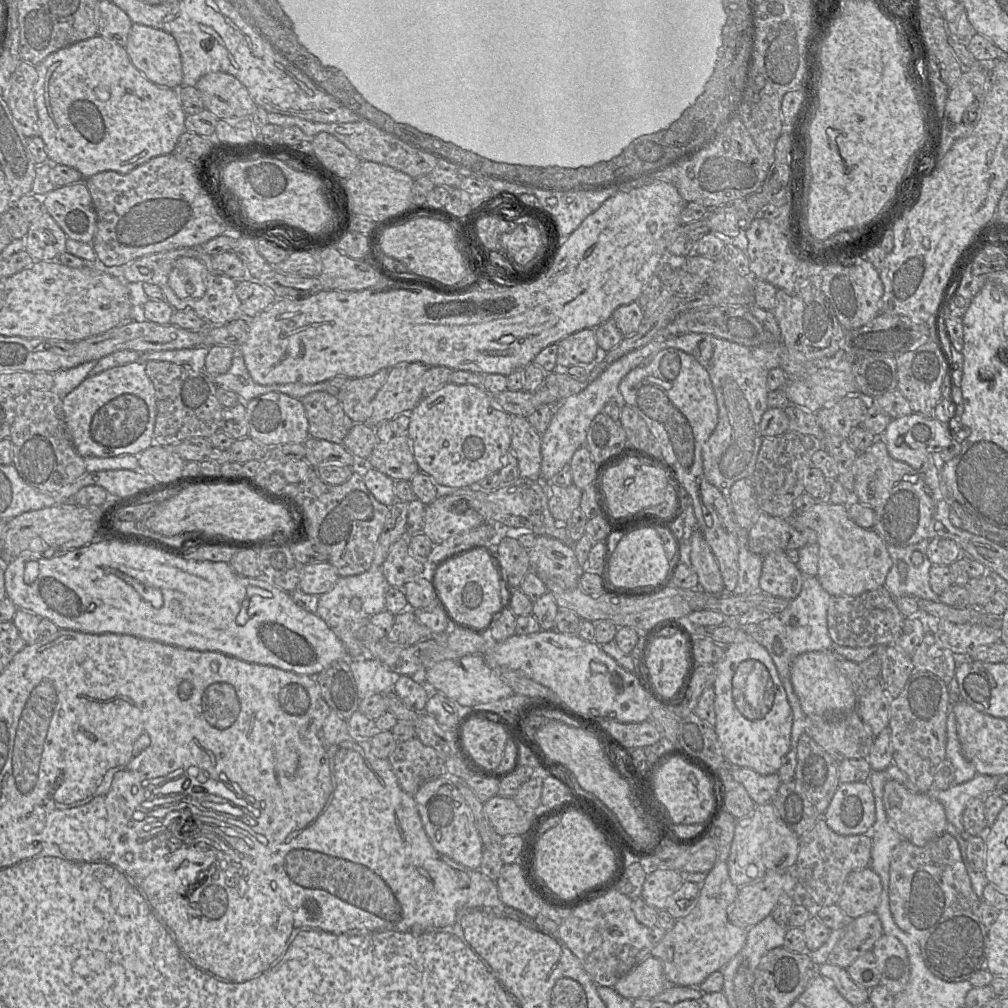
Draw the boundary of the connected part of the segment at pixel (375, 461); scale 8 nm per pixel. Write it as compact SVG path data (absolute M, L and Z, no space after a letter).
M407 434L393 436L387 442L379 442L366 460L366 465L393 480L407 480L416 474L419 467L415 461L411 440Z

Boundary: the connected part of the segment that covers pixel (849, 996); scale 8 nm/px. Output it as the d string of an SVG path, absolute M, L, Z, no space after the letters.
M824 963L817 966L817 973L831 979L839 993L854 1007L869 999L869 990L855 983L846 969Z

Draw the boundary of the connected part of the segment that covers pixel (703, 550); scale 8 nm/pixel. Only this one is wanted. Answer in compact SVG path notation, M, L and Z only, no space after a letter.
M697 529L689 544L688 563L698 576L699 588L710 594L724 593L724 583L717 560Z

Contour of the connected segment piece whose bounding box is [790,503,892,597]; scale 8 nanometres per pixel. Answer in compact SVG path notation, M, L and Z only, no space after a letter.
M816 503L805 514L794 515L790 521L794 528L800 532L807 528L816 532L819 549L817 579L822 588L832 597L857 596L884 585L892 566L888 545L874 529L865 529L855 524L848 515L847 505Z

